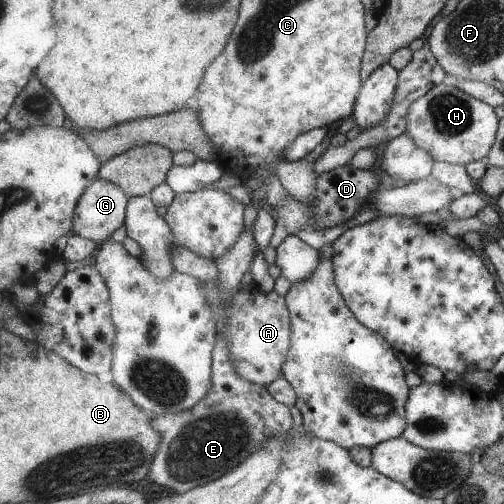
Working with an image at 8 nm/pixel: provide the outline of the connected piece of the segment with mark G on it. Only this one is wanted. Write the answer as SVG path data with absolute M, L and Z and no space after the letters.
M97 178L83 192L77 204L73 233L99 244L126 224L126 208L130 197L121 186Z

